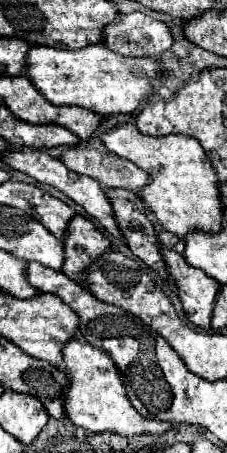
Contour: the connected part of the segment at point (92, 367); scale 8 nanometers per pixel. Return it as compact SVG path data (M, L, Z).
M70 339L64 347L64 361L66 371L70 377L70 389L66 395L66 415L74 425L80 425L82 429L88 429L92 433L116 433L122 437L134 437L134 435L162 435L168 429L172 429L172 423L162 421L150 421L144 419L130 403L124 383L118 375L118 367L114 367L114 361L106 351L98 351L98 347L90 347L84 339Z

